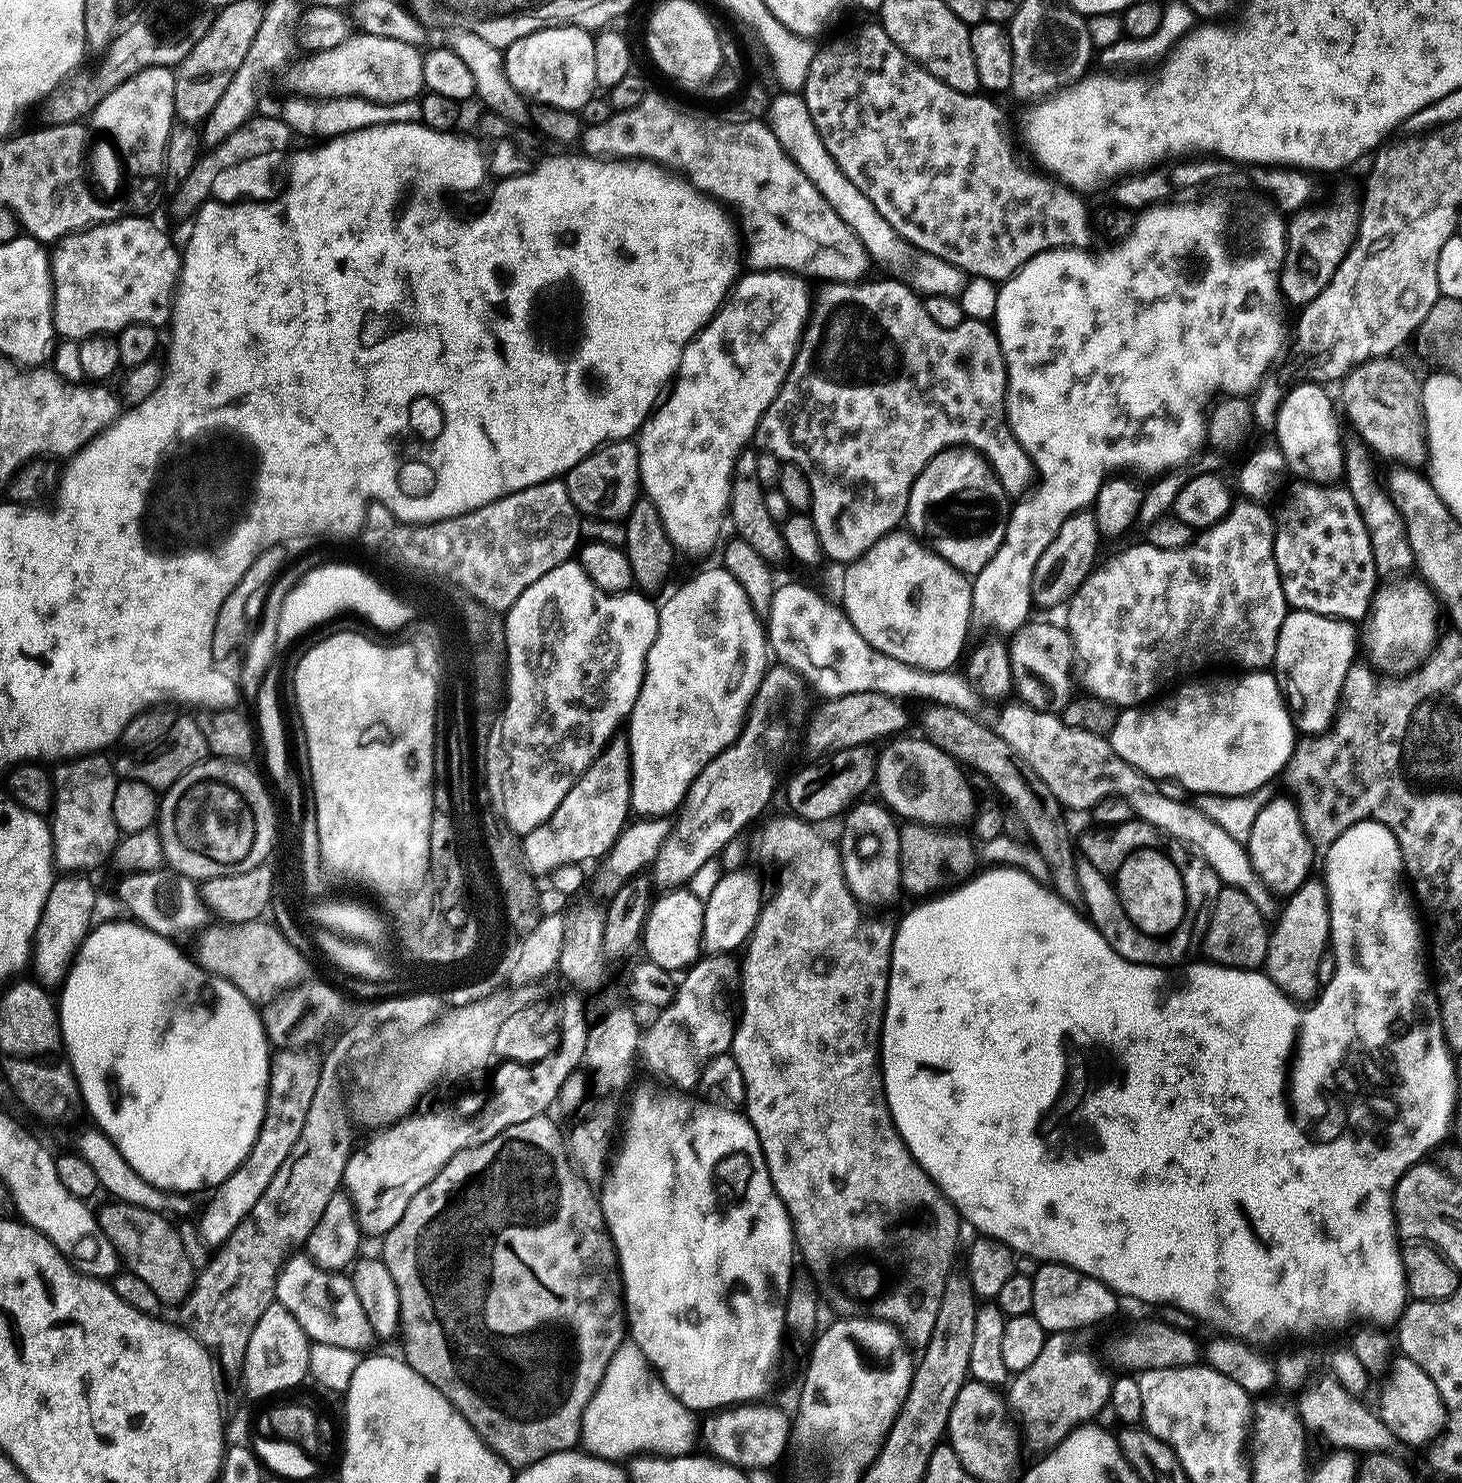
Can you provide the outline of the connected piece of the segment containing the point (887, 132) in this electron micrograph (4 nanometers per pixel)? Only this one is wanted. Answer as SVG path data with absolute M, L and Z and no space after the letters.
M872 22L861 30L857 36L849 40L836 40L828 44L824 49L817 51L810 62L810 74L806 74L806 82L802 89L802 97L809 107L810 116L814 126L825 144L826 150L834 158L834 162L840 167L842 174L846 176L874 204L878 212L891 224L893 230L907 245L914 244L921 253L928 253L952 263L969 277L981 276L993 282L1003 282L1030 258L1034 258L1039 252L1052 252L1056 248L1087 249L1088 239L1093 239L1094 232L1088 228L1088 208L1083 204L1081 197L1075 191L1064 186L1050 184L1043 175L1023 172L1012 161L1008 148L1000 136L1000 112L996 109L995 99L984 94L969 94L959 92L946 82L934 78L926 69L916 61L911 60L904 51L897 46L886 34L886 30L879 23Z

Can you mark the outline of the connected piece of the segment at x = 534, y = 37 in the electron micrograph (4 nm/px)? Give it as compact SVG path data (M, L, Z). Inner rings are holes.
M545 26L530 34L527 38L518 38L503 53L504 72L508 81L529 101L537 100L538 105L549 109L560 109L579 113L586 102L597 91L594 78L594 36L587 28L571 26Z

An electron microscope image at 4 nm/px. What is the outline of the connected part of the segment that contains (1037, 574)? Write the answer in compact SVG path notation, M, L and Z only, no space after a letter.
M1091 511L1077 512L1062 522L1058 534L1042 550L1038 558L1038 566L1034 566L1032 575L1032 591L1034 604L1039 608L1056 608L1071 600L1072 596L1081 584L1084 577L1089 575L1097 567L1096 543L1101 543L1101 534L1096 529L1096 517Z

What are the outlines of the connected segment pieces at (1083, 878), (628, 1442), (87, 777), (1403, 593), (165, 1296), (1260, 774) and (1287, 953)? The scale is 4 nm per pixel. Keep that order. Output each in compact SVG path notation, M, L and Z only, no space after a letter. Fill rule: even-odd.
M1184 847L1180 852L1180 860L1176 863L1180 870L1180 877L1184 880L1184 917L1182 922L1173 932L1169 932L1164 939L1148 936L1145 932L1132 925L1132 920L1126 914L1120 899L1116 897L1113 881L1105 873L1098 871L1086 862L1079 865L1080 869L1080 894L1083 907L1088 907L1086 916L1091 923L1096 925L1106 938L1106 942L1124 960L1132 964L1147 964L1154 968L1171 969L1171 964L1176 964L1188 952L1192 944L1192 935L1196 932L1196 919L1200 916L1204 904L1211 906L1216 903L1216 896L1222 887L1218 874L1214 874L1211 866L1198 854L1190 855L1189 849Z
M625 1342L620 1345L614 1358L610 1358L602 1382L584 1408L584 1417L580 1423L582 1448L593 1456L613 1462L624 1462L624 1459L627 1461L629 1458L640 1458L645 1454L656 1458L686 1456L693 1451L692 1443L696 1440L696 1434L698 1438L698 1422L696 1426L696 1420L692 1416L695 1416L693 1409L686 1407L670 1392L639 1346Z
M96 754L76 758L61 763L61 768L54 772L56 803L50 820L52 850L55 867L65 868L68 874L84 874L87 868L98 867L107 856L109 859L115 853L122 836L114 822L114 790L118 776L100 759L104 758Z
M1400 580L1385 588L1384 585L1377 587L1370 601L1370 615L1363 625L1364 632L1362 628L1362 648L1372 652L1373 658L1380 664L1415 670L1438 648L1436 635L1440 632L1440 624L1432 619L1438 600L1427 583L1416 580Z
M108 1202L104 1209L99 1209L98 1219L123 1267L150 1285L150 1290L158 1294L161 1305L179 1305L188 1299L197 1282L198 1268L192 1265L193 1257L183 1244L181 1229L176 1229L167 1215L133 1204Z
M1248 670L1237 675L1237 680L1216 680L1213 684L1184 682L1173 696L1165 695L1161 704L1125 708L1116 718L1110 737L1112 749L1145 776L1177 780L1189 793L1242 796L1257 791L1283 773L1298 739L1293 717L1288 717L1280 688L1270 673Z
M1309 878L1298 891L1293 892L1288 904L1283 905L1274 927L1268 937L1268 956L1264 960L1263 967L1266 969L1268 979L1276 976L1273 984L1284 984L1284 993L1293 1002L1312 1002L1317 999L1308 988L1321 991L1322 985L1318 982L1318 962L1326 954L1324 948L1330 944L1330 925L1328 922L1328 890L1320 878ZM1296 976L1312 976L1308 984L1304 980L1296 980Z

